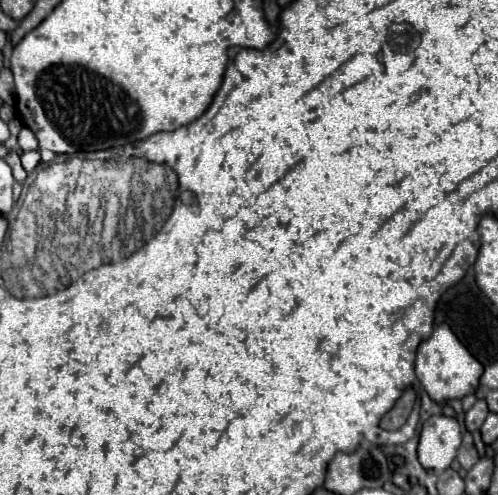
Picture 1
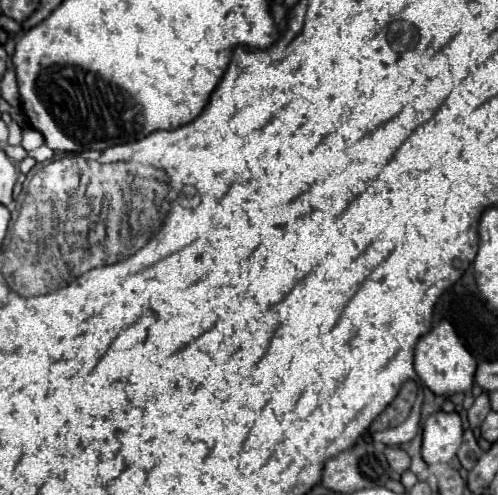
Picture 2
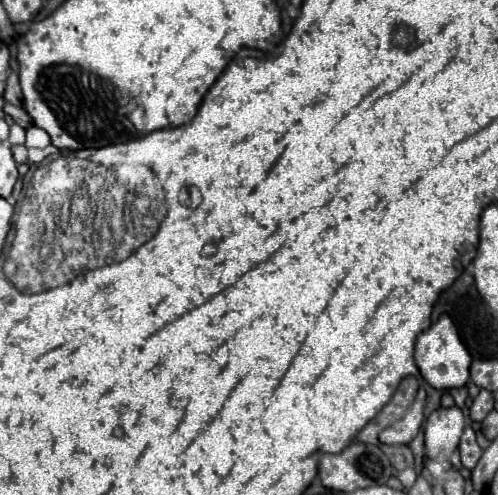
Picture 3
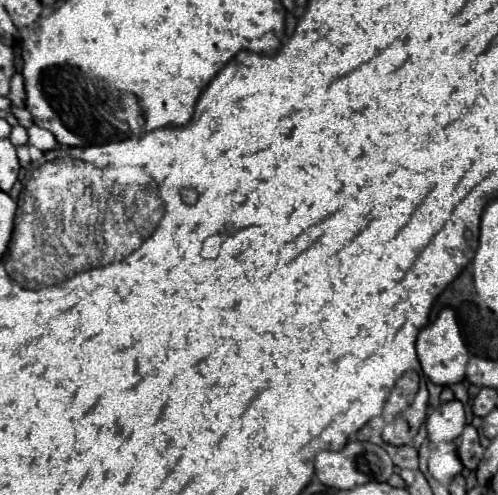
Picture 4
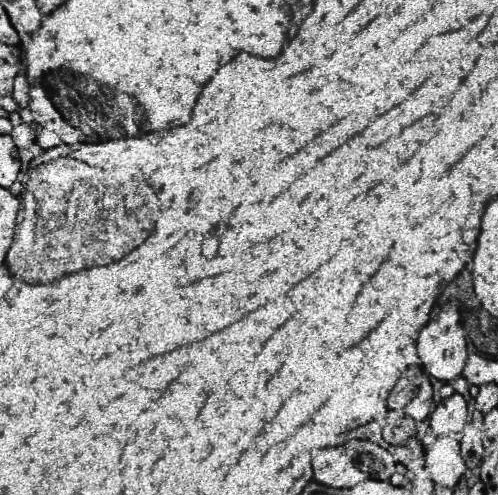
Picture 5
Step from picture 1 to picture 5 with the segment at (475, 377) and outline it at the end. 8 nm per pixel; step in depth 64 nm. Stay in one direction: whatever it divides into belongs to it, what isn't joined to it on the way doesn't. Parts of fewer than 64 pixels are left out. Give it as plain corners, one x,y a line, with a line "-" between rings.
450,302
444,304
434,320
429,320
420,330
416,352
418,352
418,358
420,358
422,366
426,368
426,372
432,378
436,378
440,382
452,382
456,376
460,376
462,368
464,368
464,362
466,362
466,356
468,356
466,340
462,336
460,308
456,308

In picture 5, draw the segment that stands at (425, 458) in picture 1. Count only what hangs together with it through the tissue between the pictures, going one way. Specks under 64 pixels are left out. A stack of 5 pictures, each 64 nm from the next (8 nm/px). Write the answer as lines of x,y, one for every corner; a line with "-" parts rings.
452,394
446,402
438,404
430,416
430,426
434,434
442,434
442,436
460,434
466,426
466,412
468,412
468,404
464,396

